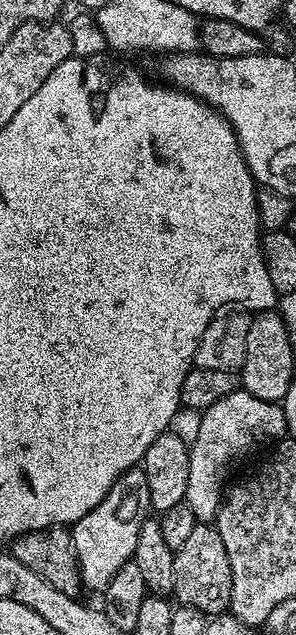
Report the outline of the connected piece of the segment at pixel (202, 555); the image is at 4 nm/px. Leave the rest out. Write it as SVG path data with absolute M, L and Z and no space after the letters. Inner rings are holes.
M210 523L192 527L192 536L185 541L184 547L174 550L173 596L177 604L196 607L207 615L222 615L230 604L231 587L232 571L228 567L228 555L220 543L217 529Z

